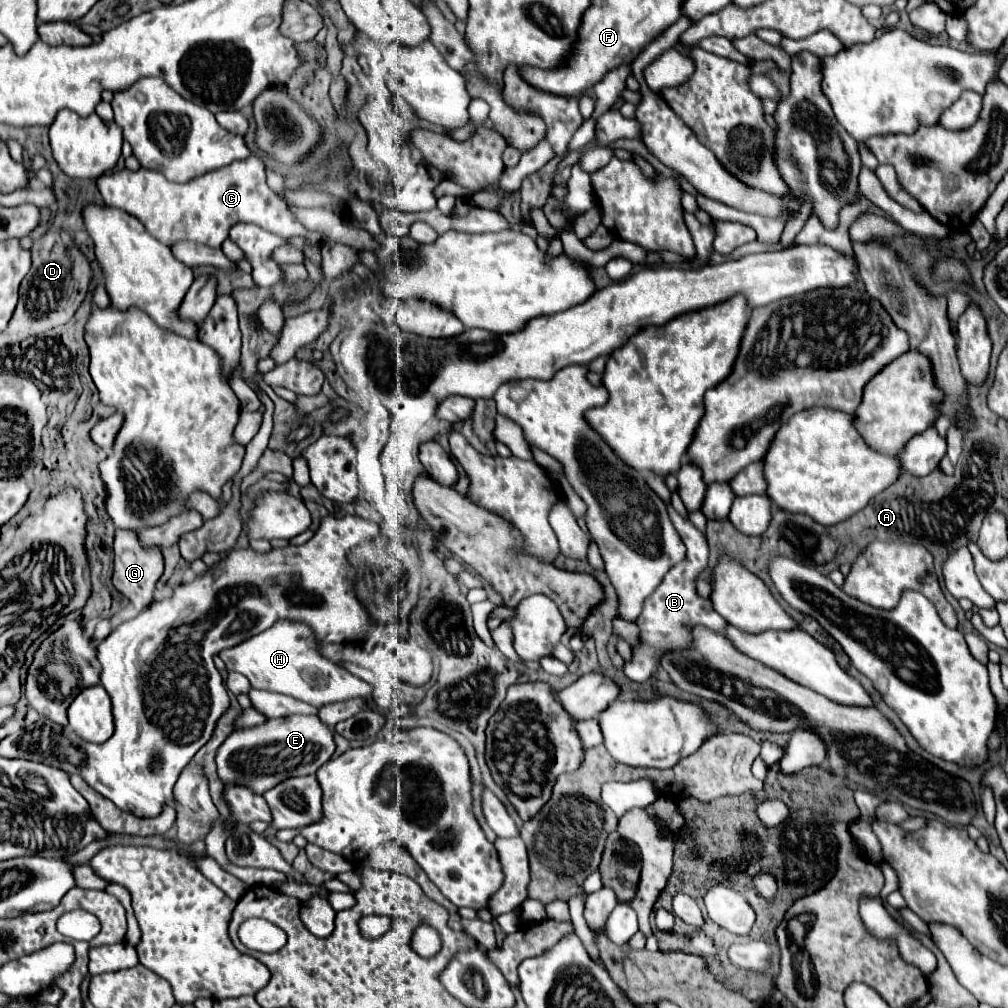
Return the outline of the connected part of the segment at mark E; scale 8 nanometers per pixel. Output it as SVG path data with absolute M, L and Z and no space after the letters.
M286 716L274 718L266 724L234 730L218 748L216 764L218 778L224 786L246 786L254 794L264 794L282 780L294 776L310 776L324 762L332 758L336 750L332 730L320 722L318 716Z

